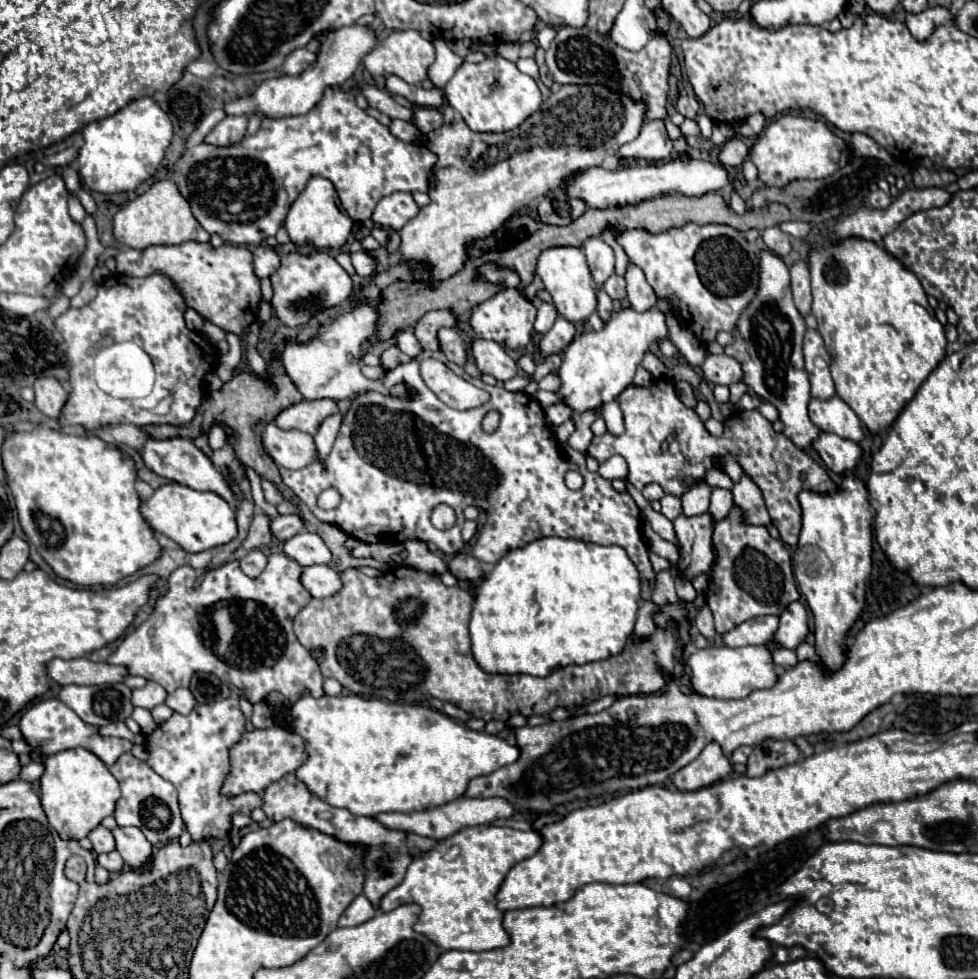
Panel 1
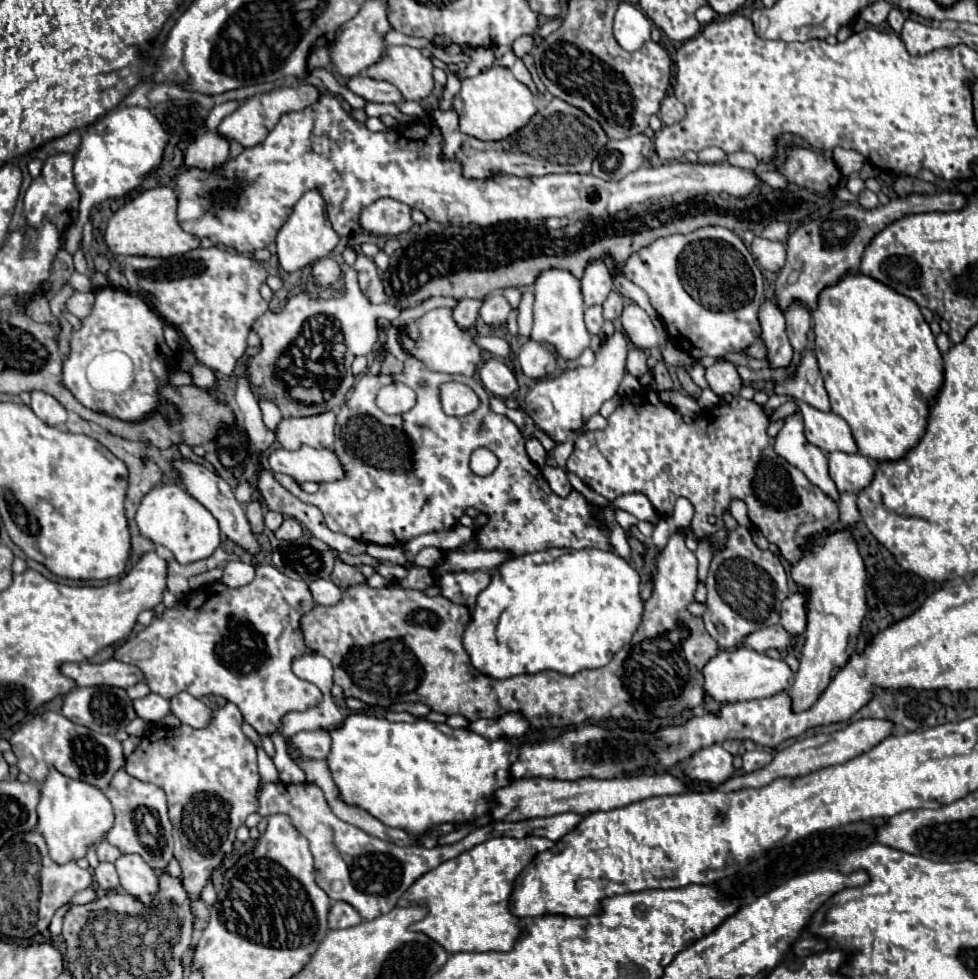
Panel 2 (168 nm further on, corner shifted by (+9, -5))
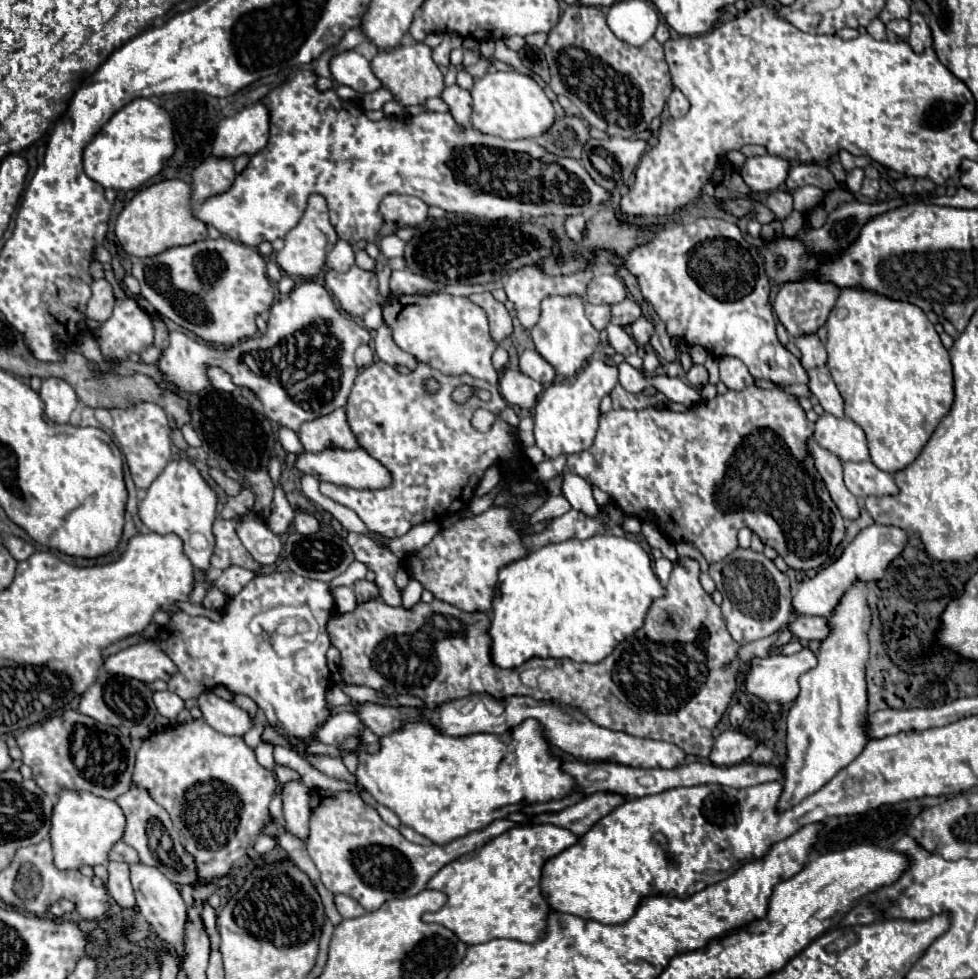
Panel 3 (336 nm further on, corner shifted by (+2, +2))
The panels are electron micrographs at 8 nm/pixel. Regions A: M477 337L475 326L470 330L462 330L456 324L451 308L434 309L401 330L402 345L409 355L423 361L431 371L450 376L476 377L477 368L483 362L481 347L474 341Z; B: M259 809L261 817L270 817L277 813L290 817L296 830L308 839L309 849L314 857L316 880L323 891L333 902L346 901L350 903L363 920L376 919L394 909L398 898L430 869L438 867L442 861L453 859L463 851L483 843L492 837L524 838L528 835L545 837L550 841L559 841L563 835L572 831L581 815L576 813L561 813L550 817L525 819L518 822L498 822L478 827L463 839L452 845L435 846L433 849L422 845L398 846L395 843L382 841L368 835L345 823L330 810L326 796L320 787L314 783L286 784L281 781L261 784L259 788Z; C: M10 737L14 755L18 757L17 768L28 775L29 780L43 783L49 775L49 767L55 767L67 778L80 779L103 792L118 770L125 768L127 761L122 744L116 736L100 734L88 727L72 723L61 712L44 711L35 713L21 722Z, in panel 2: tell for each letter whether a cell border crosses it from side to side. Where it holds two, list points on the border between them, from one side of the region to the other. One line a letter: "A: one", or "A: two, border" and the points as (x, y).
A: one
B: one
C: one

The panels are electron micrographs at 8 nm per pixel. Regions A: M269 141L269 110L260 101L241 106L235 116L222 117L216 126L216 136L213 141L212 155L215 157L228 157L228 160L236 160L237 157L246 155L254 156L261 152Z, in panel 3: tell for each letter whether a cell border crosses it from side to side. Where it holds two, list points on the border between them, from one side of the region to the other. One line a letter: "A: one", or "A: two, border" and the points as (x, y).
A: one

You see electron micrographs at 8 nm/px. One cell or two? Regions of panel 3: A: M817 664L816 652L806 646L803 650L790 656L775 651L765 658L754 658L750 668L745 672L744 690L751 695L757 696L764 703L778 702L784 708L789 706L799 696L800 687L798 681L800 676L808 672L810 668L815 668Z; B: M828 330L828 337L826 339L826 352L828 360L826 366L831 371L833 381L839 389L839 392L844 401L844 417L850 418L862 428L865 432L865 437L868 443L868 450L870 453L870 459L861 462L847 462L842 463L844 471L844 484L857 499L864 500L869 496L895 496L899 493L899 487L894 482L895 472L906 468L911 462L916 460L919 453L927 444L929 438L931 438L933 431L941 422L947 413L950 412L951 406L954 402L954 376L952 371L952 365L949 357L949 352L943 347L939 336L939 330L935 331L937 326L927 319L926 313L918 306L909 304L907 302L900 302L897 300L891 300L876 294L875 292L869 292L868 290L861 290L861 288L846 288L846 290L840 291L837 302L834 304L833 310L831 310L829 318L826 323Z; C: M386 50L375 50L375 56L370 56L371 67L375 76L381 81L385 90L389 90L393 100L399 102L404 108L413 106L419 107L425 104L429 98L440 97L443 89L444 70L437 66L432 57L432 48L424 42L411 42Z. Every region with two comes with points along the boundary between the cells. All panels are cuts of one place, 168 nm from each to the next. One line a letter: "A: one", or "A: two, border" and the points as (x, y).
A: one
B: two, border (870, 458), (878, 467), (893, 475)
C: one

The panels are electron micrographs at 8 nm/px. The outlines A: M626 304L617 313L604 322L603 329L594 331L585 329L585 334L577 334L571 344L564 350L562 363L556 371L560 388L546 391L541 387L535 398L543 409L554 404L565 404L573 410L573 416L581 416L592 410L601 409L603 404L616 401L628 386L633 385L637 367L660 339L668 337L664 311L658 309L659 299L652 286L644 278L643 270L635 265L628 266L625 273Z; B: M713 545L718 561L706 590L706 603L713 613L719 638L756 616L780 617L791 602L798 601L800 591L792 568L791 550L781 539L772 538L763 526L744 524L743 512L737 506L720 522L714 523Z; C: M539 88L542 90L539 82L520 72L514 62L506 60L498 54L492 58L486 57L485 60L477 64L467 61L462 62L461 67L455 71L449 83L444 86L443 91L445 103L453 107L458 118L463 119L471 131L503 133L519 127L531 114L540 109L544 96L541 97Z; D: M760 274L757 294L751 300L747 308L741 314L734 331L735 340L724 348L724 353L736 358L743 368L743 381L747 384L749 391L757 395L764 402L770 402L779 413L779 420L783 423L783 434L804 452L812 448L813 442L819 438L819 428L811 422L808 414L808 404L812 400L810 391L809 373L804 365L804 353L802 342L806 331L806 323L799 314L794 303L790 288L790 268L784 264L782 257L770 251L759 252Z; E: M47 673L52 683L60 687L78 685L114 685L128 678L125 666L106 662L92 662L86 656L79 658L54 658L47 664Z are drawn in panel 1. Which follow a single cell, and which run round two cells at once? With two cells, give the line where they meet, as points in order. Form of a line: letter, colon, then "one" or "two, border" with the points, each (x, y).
A: two, border (626, 305), (639, 312), (656, 307)
B: one
C: one
D: one
E: one

